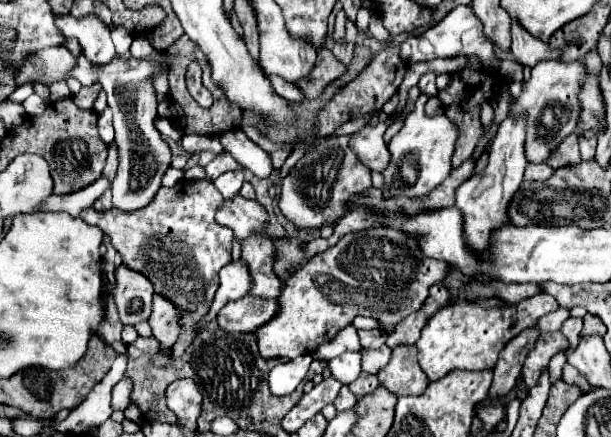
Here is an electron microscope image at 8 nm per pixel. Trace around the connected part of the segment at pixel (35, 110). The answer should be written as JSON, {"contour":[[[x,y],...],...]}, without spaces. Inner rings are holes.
{"contour":[[[30,95],[22,105],[24,105],[26,115],[30,115],[30,117],[32,117],[32,115],[42,115],[44,109],[48,107],[48,105],[38,97],[38,95]]]}

